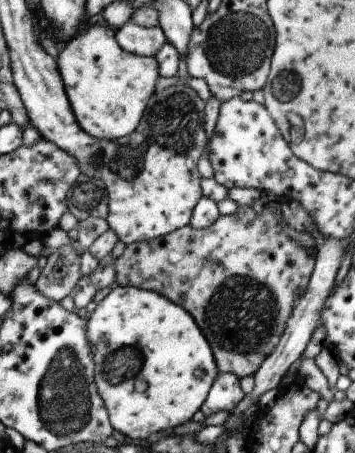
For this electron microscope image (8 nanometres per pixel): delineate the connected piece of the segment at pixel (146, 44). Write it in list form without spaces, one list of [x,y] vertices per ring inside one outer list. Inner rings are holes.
[[[129,20],[121,29],[115,30],[117,41],[126,52],[140,56],[156,56],[168,42],[163,28],[146,28]]]

